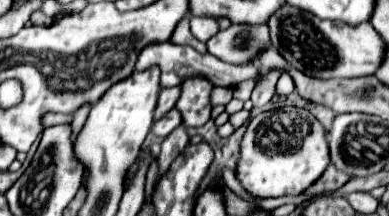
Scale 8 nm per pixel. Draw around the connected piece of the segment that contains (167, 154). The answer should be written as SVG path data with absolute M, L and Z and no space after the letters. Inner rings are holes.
M180 125L162 141L162 153L158 155L160 175L164 171L168 171L170 163L176 159L176 155L180 155L180 151L184 151L186 145L188 145L188 131L186 131L184 125Z

